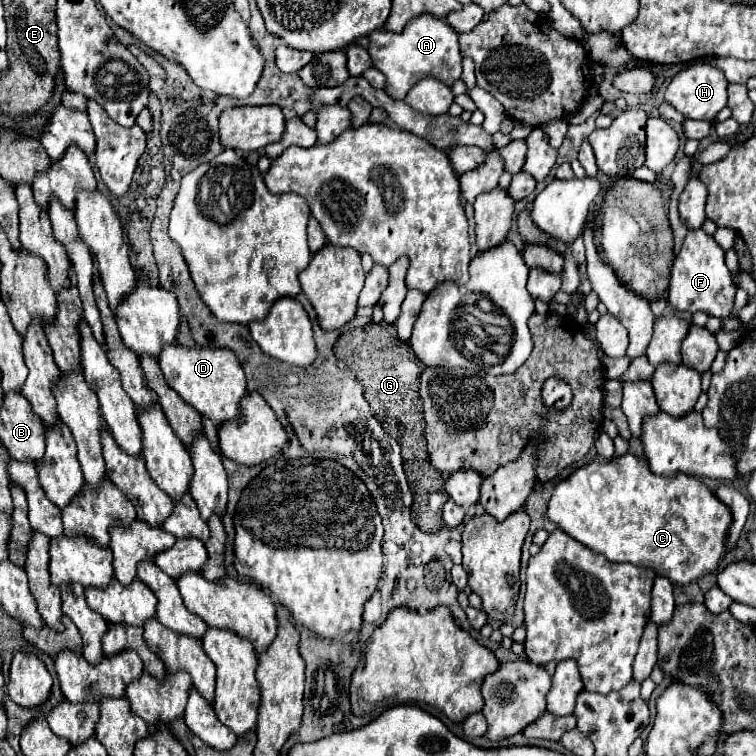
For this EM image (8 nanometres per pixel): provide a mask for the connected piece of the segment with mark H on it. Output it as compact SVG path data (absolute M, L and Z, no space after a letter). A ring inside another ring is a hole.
M695 62L685 70L681 70L677 76L673 76L671 84L665 90L665 102L669 102L675 110L679 110L685 118L713 122L715 116L727 106L727 86L729 84L725 76L721 76L717 68L703 62Z

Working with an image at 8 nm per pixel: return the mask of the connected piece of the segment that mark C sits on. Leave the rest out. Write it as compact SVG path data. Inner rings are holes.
M633 454L615 456L603 462L593 460L577 468L569 478L555 486L547 516L571 538L595 552L605 554L609 562L631 562L643 568L653 568L659 576L667 576L677 584L689 584L717 570L721 556L725 554L723 538L731 524L729 508L713 494L709 486L687 474L677 474L675 478L657 476L649 470L645 458L637 458Z

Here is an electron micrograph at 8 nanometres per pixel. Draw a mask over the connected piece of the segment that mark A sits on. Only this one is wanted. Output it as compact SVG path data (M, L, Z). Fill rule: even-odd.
M417 16L413 18L401 34L393 34L389 30L373 30L369 34L369 56L373 68L385 74L385 92L393 100L403 100L413 84L417 84L425 76L433 76L445 84L459 80L461 76L461 52L457 42L457 32L445 24L441 18L433 16Z

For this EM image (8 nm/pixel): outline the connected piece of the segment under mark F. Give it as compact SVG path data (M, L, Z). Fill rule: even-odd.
M701 228L689 230L679 256L671 268L671 286L669 286L669 302L681 312L707 312L715 318L729 318L735 306L735 290L731 272L725 266L723 248L707 236Z

